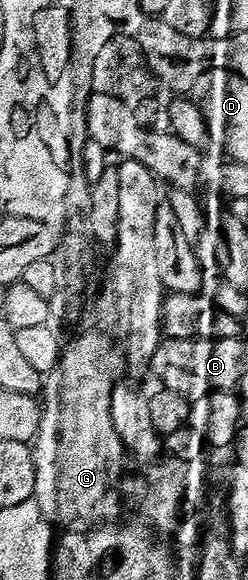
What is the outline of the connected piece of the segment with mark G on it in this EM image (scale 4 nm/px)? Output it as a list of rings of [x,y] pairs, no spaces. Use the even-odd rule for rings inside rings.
[[[124,158],[117,166],[118,182],[118,212],[117,212],[117,241],[110,252],[111,264],[107,267],[107,276],[103,279],[103,288],[99,291],[99,300],[95,303],[95,319],[103,327],[87,327],[80,335],[75,335],[71,340],[62,344],[59,352],[59,363],[52,371],[46,372],[41,383],[41,410],[39,412],[39,428],[33,440],[33,450],[35,452],[35,493],[33,498],[37,501],[37,509],[59,529],[71,529],[76,525],[102,525],[118,520],[119,515],[119,495],[115,492],[115,482],[119,479],[119,474],[123,471],[123,457],[125,450],[121,437],[117,437],[117,429],[113,429],[113,417],[109,413],[109,401],[115,388],[117,380],[120,378],[119,370],[123,367],[123,358],[127,358],[127,363],[131,367],[146,368],[151,361],[151,355],[161,342],[161,313],[163,312],[163,296],[165,294],[161,285],[161,277],[157,273],[157,261],[153,246],[153,217],[156,207],[161,202],[159,195],[160,180],[156,175],[145,167],[141,161]]]

